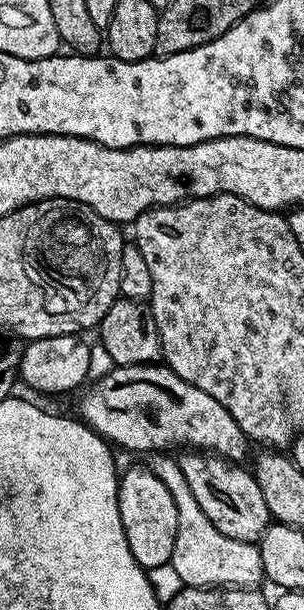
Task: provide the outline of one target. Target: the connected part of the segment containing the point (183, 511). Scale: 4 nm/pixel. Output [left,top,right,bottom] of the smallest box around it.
[152,454,265,588]

